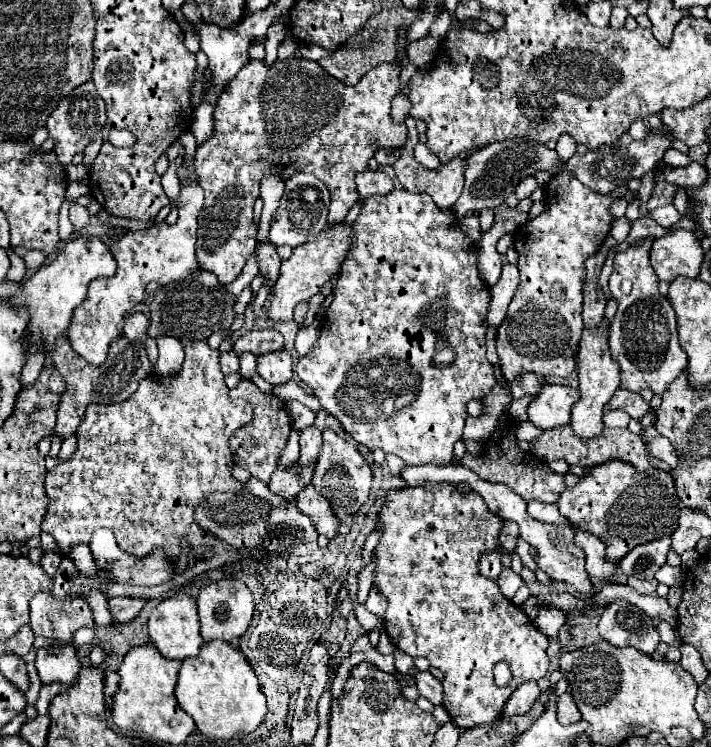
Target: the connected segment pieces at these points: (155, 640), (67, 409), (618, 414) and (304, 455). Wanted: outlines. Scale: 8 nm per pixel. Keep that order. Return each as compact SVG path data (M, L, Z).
M175 593L173 597L161 601L157 609L149 617L149 637L151 643L159 649L159 653L167 659L189 659L195 657L203 645L199 635L199 619L197 619L197 603L187 593Z
M61 335L55 341L55 347L51 351L51 359L57 367L57 371L63 375L67 381L67 391L61 397L59 411L57 411L57 425L55 425L55 435L61 439L67 439L69 435L75 435L79 423L85 417L85 409L91 403L121 403L125 397L133 395L137 391L139 381L149 373L149 357L145 351L143 343L131 343L129 339L121 337L113 341L113 347L109 349L107 361L103 365L92 365L83 361L79 355L75 355L69 340L65 335Z
M609 411L603 415L603 425L605 427L627 427L631 417L625 411Z
M307 427L301 431L301 457L299 457L299 463L301 465L307 465L311 461L317 459L319 451L321 451L321 445L323 445L323 439L321 439L321 429L317 427Z

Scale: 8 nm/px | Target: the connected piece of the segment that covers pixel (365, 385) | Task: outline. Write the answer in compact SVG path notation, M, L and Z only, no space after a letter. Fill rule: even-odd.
M395 189L387 195L375 195L363 201L361 213L357 221L353 223L357 235L355 245L349 251L347 261L343 263L341 275L333 287L333 303L331 313L327 311L321 337L317 339L315 347L297 361L295 373L299 379L309 385L319 399L321 407L337 417L343 431L351 435L357 443L365 445L367 449L383 449L385 453L399 455L407 465L447 465L453 457L453 443L461 439L463 425L467 417L467 403L473 399L481 399L493 385L495 385L495 373L493 367L485 359L485 333L487 333L487 309L491 303L491 293L487 283L479 277L477 269L477 249L471 237L467 237L457 217L449 209L437 209L437 205L429 199L429 195L423 193L409 193L405 189Z

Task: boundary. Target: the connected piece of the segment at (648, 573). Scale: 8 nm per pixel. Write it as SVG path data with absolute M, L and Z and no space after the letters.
M671 537L653 539L629 551L629 555L625 555L625 559L619 561L619 569L625 575L633 575L637 579L651 579L665 565L669 551L671 551Z

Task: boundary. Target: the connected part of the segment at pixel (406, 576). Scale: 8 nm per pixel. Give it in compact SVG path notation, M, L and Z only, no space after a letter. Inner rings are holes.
M423 485L423 487L403 487L403 489L397 489L397 491L389 491L387 493L387 501L383 503L381 511L379 511L379 531L381 531L381 537L379 537L379 543L375 547L375 555L377 555L377 565L375 565L375 573L373 573L373 587L387 599L387 615L385 615L385 631L387 635L391 637L391 641L405 653L409 653L411 657L425 657L431 667L437 667L443 671L443 707L445 711L449 713L451 721L459 727L459 729L471 729L475 725L481 725L481 723L493 723L497 721L497 717L501 715L503 711L503 705L505 701L509 699L509 695L525 681L539 681L541 677L547 675L547 667L549 667L549 657L547 657L547 637L533 625L533 621L517 607L513 605L509 599L505 599L497 587L495 581L487 579L481 575L479 571L479 561L483 557L483 553L493 553L493 535L499 537L501 533L501 527L503 527L503 519L499 515L491 515L491 511L485 507L485 501L483 498L475 493L469 492L457 493L457 489L453 485ZM499 661L505 661L513 673L513 681L505 687L497 687L495 685L495 679L493 679L493 667L499 663Z

